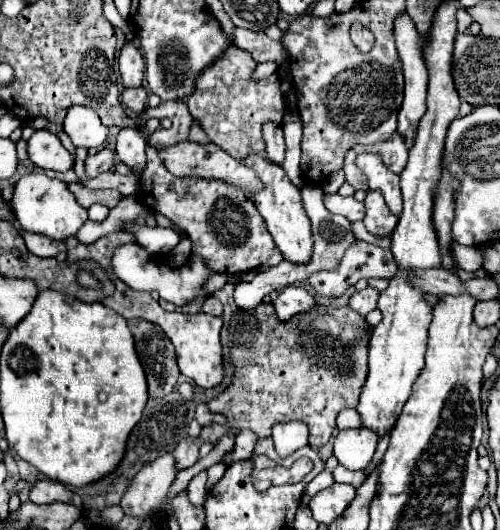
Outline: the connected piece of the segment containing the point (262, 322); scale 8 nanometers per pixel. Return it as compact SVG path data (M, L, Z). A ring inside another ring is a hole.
M261 303L253 311L237 311L233 315L229 335L235 339L231 345L231 359L235 365L235 377L227 391L209 401L211 411L221 411L227 417L225 425L209 425L201 429L199 439L183 439L177 449L171 453L177 465L177 471L191 467L199 457L199 447L203 441L217 441L225 431L235 429L251 429L257 437L269 437L271 427L281 421L303 421L309 427L309 445L321 447L329 441L335 431L335 417L341 409L357 407L357 399L367 375L367 343L361 343L361 335L367 331L367 323L361 315L357 315L351 307L343 309L325 309L311 307L305 315L295 315L289 323L279 321L273 305ZM331 339L331 353L323 353L323 341Z

